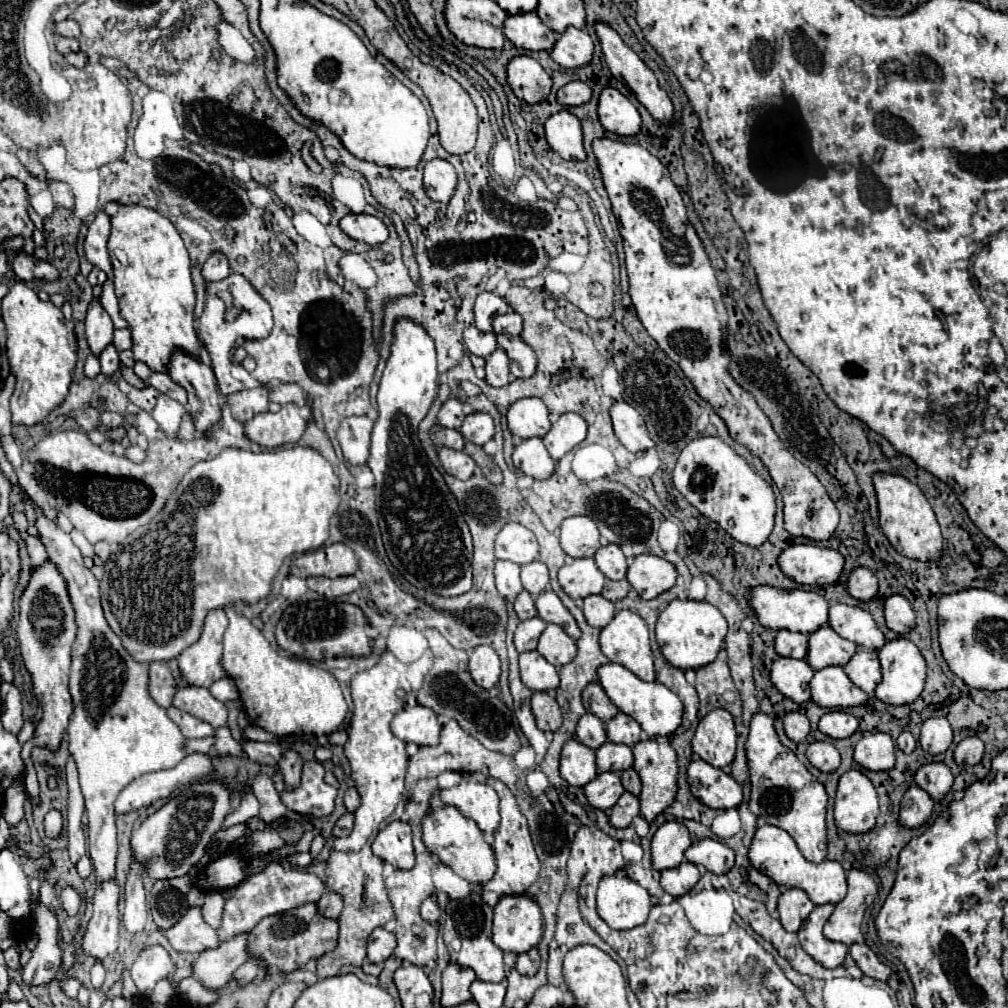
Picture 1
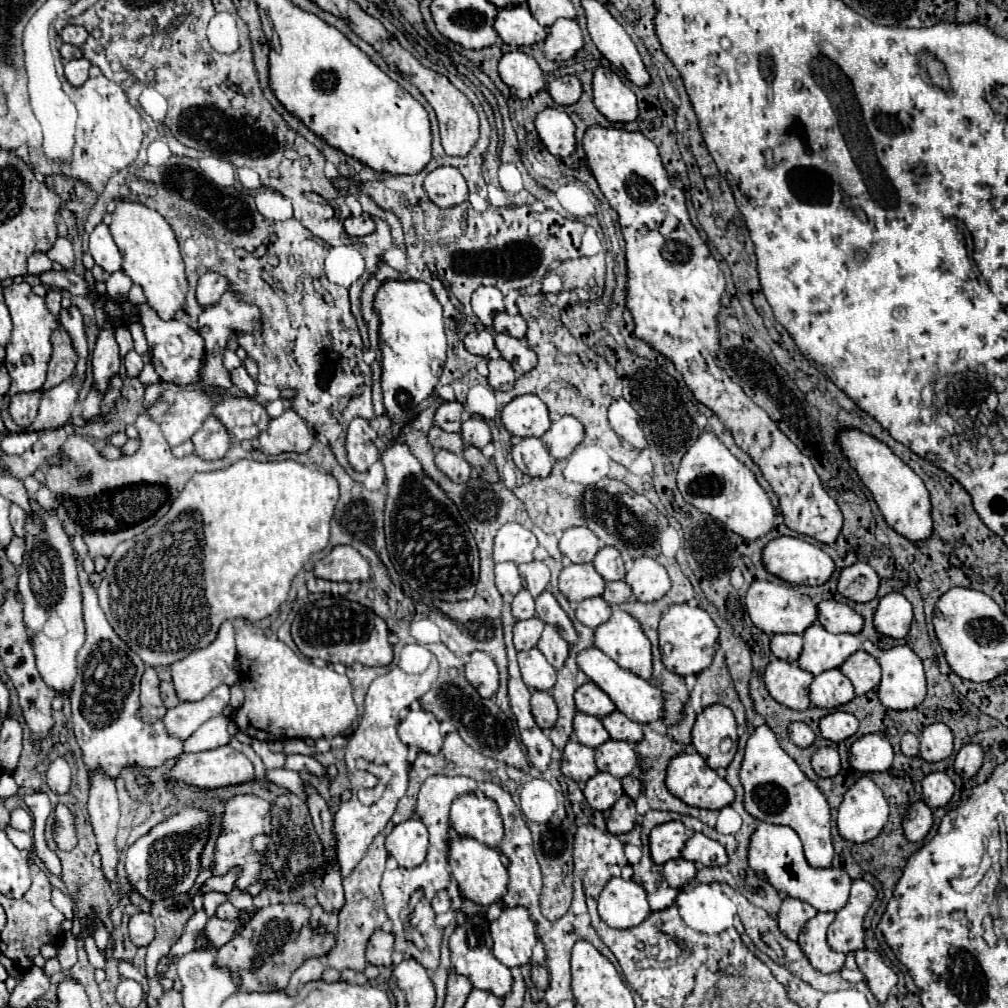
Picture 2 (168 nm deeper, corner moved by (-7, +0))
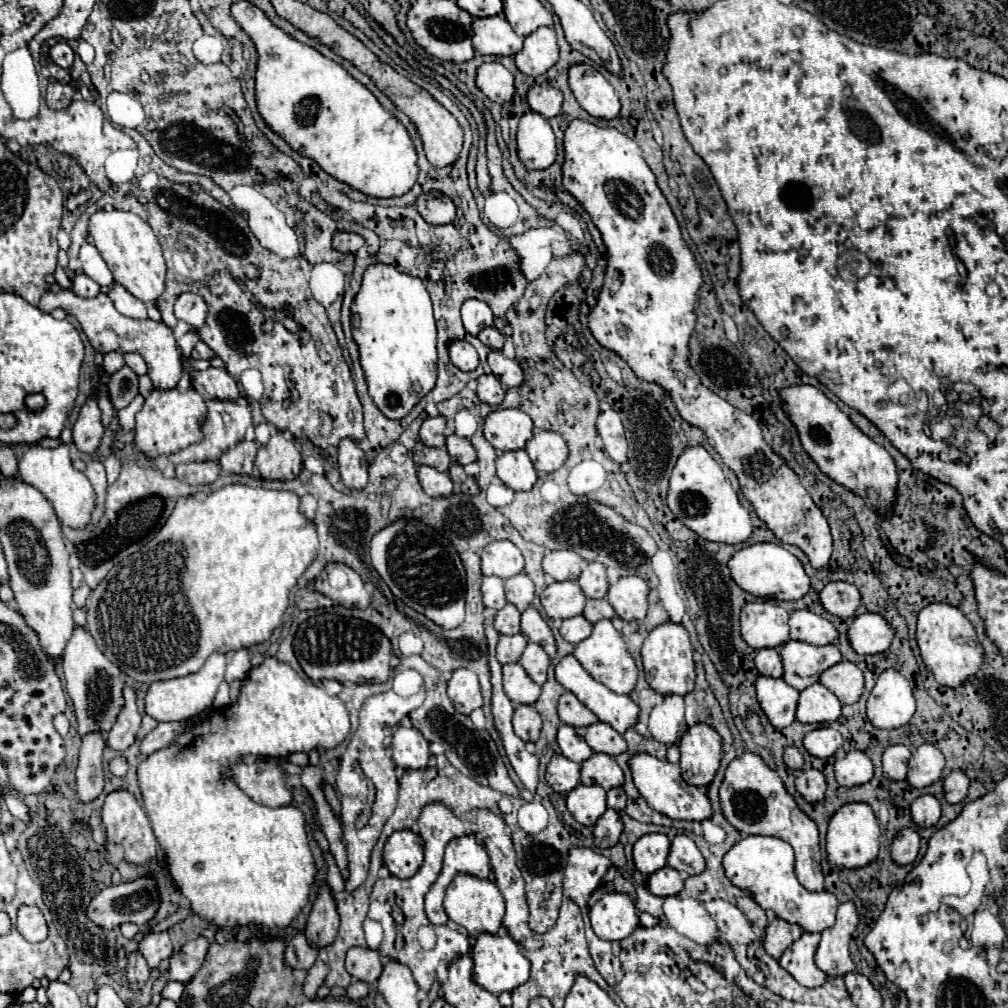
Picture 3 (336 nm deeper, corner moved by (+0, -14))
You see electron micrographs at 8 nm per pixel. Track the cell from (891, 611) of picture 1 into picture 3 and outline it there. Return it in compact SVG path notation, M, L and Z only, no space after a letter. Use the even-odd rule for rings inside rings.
M880 614L856 616L850 624L848 640L858 654L878 654L888 650L894 638L892 626Z

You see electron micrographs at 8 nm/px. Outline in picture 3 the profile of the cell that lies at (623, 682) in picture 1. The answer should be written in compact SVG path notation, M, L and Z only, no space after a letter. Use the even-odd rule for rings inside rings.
M564 656L564 658L556 664L556 668L554 668L554 678L556 678L568 692L572 692L590 712L594 712L600 722L610 724L616 732L622 734L622 732L626 732L628 728L632 728L632 726L636 724L636 720L638 720L638 706L630 700L630 696L620 696L620 694L608 690L602 682L596 682L596 680L580 666L580 662L578 662L574 656Z

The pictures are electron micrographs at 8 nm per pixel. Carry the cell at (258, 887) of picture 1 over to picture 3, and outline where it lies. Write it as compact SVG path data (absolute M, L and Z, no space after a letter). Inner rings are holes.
M198 936L196 940L190 940L186 942L180 952L172 954L170 956L170 968L166 972L162 972L156 980L154 980L154 986L152 986L152 1004L158 1006L160 1000L162 1000L162 990L168 982L174 982L174 980L180 980L180 982L188 982L196 972L198 968L202 966L202 960L208 952L208 940L204 936Z

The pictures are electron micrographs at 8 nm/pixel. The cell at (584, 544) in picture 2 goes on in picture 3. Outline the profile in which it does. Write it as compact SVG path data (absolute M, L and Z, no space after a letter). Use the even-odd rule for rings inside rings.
M552 550L542 560L544 572L552 576L556 582L576 580L582 572L582 564L584 560L572 550Z

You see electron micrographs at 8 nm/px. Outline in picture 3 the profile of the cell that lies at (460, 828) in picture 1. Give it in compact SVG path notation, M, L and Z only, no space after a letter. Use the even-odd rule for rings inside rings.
M460 874L452 880L444 896L444 910L452 922L462 926L468 934L480 932L498 932L504 918L504 898L498 892L496 884L490 880L478 880L466 874Z

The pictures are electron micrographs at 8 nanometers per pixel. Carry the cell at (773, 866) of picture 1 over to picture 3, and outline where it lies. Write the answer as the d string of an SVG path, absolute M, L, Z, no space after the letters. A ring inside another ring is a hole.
M744 836L738 840L724 856L722 866L728 880L748 892L752 900L764 908L772 910L778 918L802 926L806 932L822 932L830 928L836 920L838 900L830 892L808 892L796 878L792 846L774 836Z

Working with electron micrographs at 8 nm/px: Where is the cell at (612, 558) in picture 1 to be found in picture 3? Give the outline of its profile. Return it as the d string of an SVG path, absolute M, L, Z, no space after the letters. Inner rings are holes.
M596 562L586 564L580 578L578 578L578 584L580 584L586 598L604 598L608 592L606 568Z

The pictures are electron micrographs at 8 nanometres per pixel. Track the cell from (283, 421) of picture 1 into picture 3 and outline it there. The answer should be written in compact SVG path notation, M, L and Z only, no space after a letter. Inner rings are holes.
M274 432L270 442L258 448L254 466L266 480L294 480L302 470L300 450L288 436Z

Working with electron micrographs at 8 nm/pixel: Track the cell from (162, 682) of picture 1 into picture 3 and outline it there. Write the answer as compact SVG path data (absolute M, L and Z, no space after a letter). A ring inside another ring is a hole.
M124 688L122 696L124 696L122 712L118 712L118 720L114 722L114 728L110 728L106 738L106 746L116 752L122 752L136 742L136 732L142 722L142 716L136 708L136 692L132 688Z

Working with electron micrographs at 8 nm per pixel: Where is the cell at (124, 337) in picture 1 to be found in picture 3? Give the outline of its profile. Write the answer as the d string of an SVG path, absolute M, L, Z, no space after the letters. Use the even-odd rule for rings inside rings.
M108 352L104 354L104 370L108 374L114 374L116 370L120 370L124 366L124 354L122 352Z

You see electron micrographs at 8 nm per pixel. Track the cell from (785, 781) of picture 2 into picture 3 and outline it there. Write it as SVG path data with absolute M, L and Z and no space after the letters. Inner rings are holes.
M744 752L726 768L720 786L720 804L726 820L742 834L764 834L786 840L796 854L796 876L810 892L824 890L824 876L820 868L820 842L816 824L796 806L794 798L786 792L780 776L770 770L758 754Z

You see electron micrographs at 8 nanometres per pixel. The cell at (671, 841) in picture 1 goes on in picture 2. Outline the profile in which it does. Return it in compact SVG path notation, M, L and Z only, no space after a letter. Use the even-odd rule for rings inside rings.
M667 822L651 830L649 836L649 848L651 858L655 864L665 864L667 860L681 858L681 850L687 842L687 828L683 822Z

